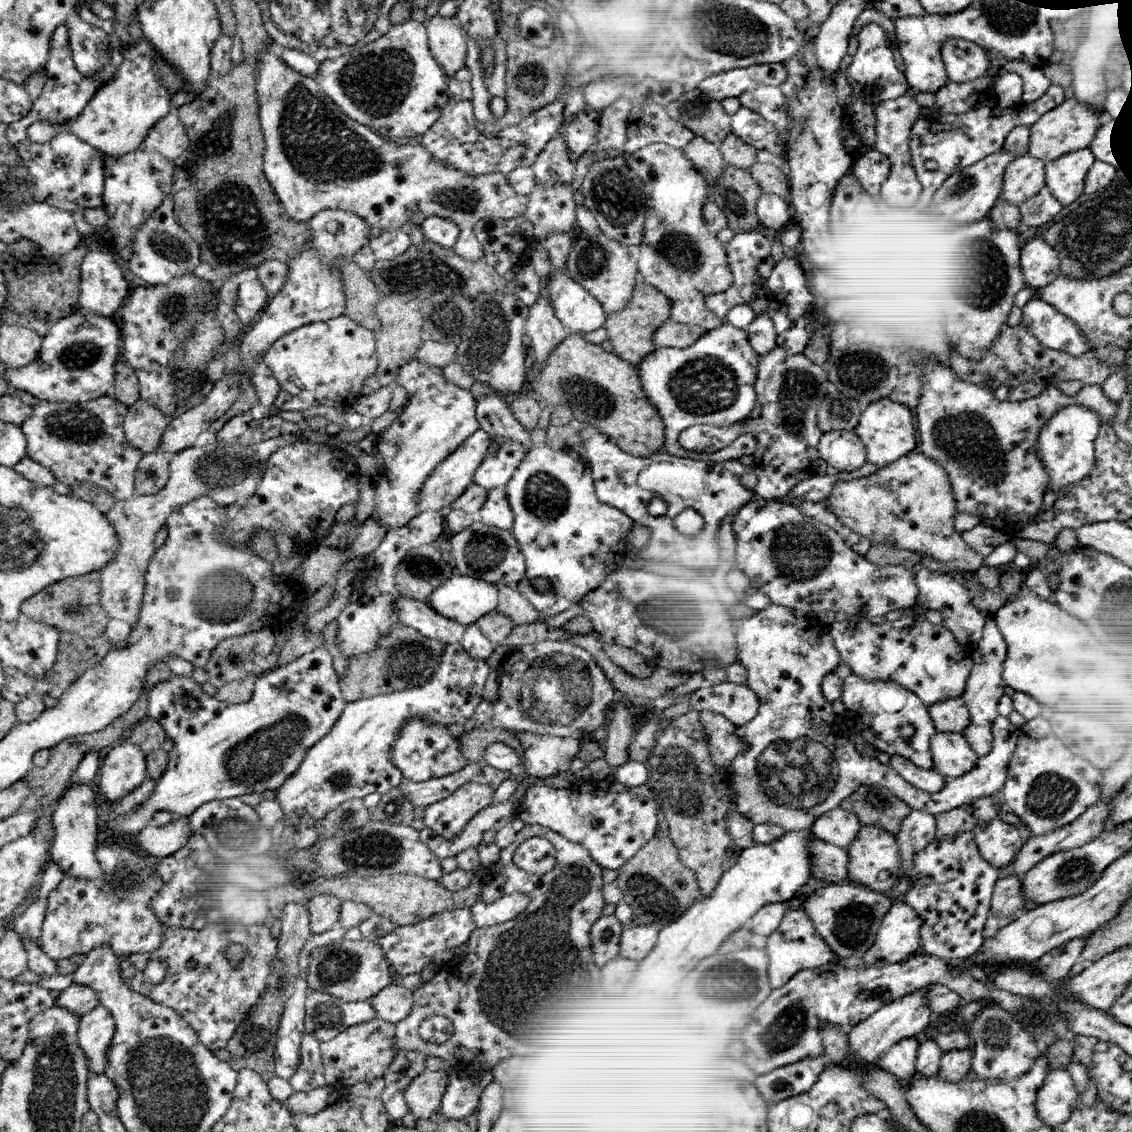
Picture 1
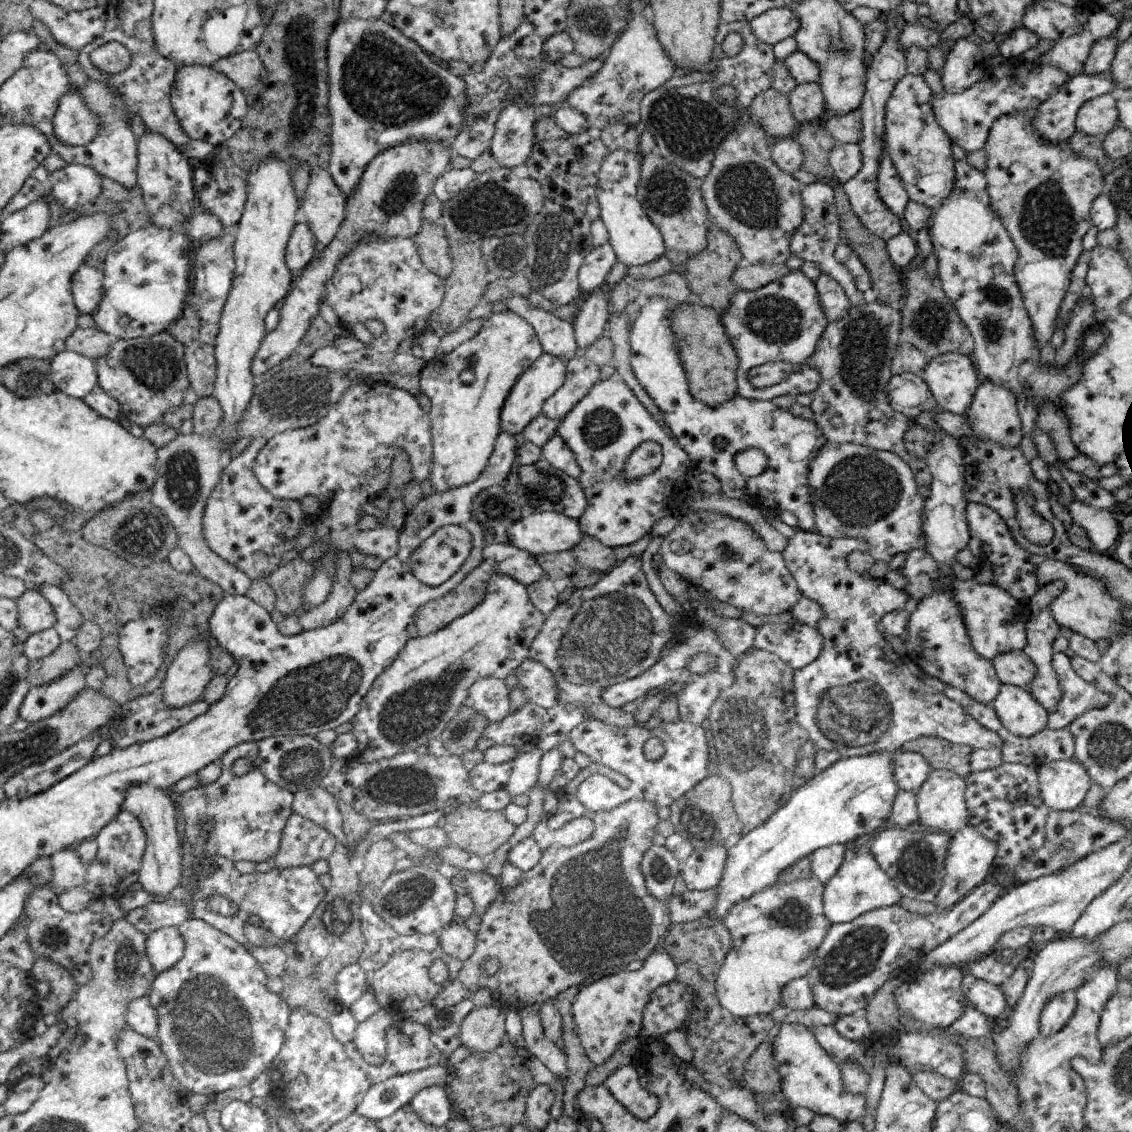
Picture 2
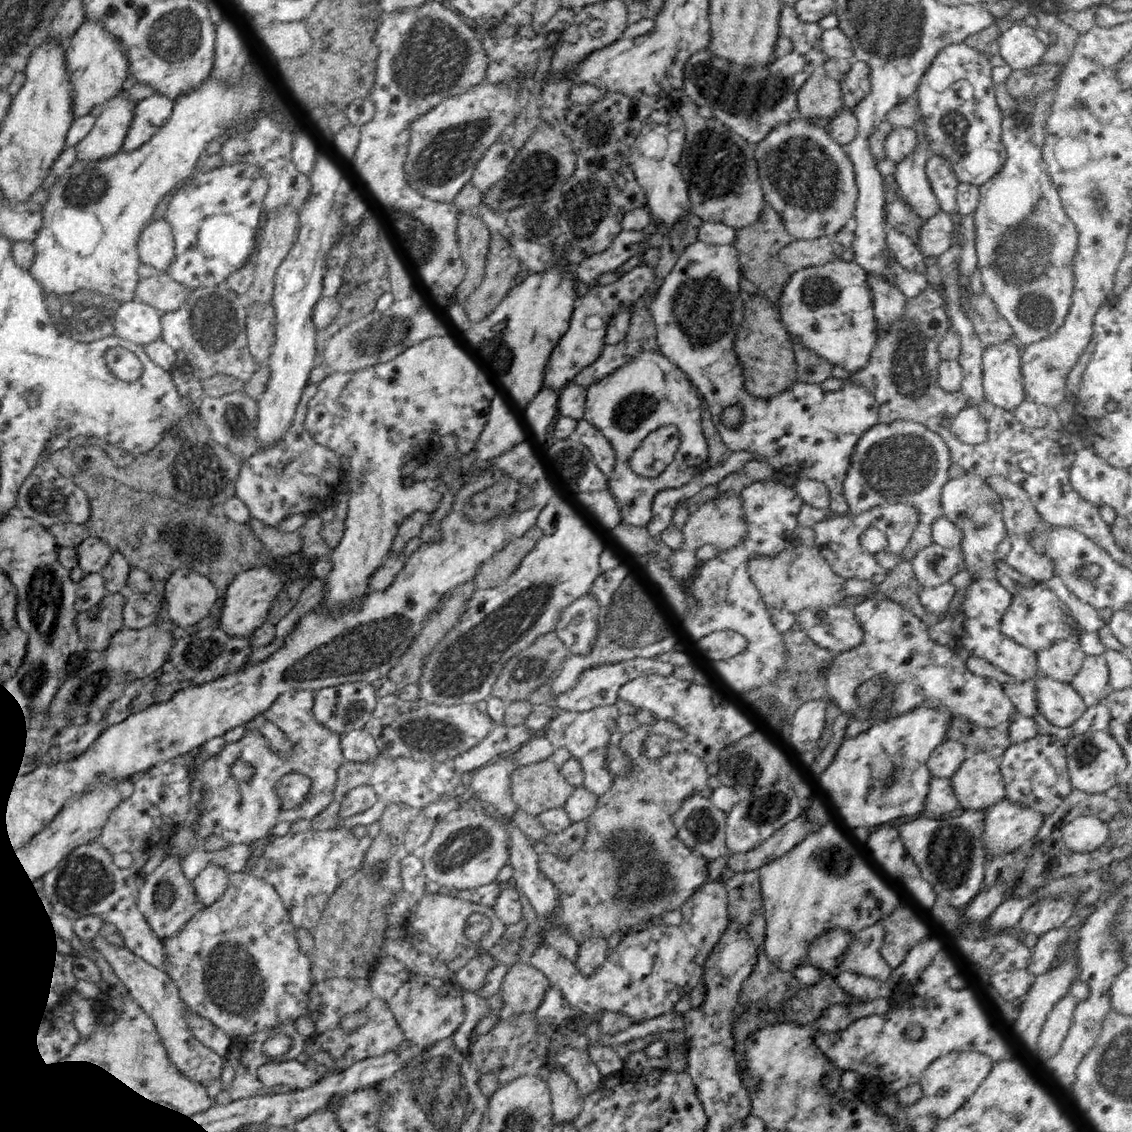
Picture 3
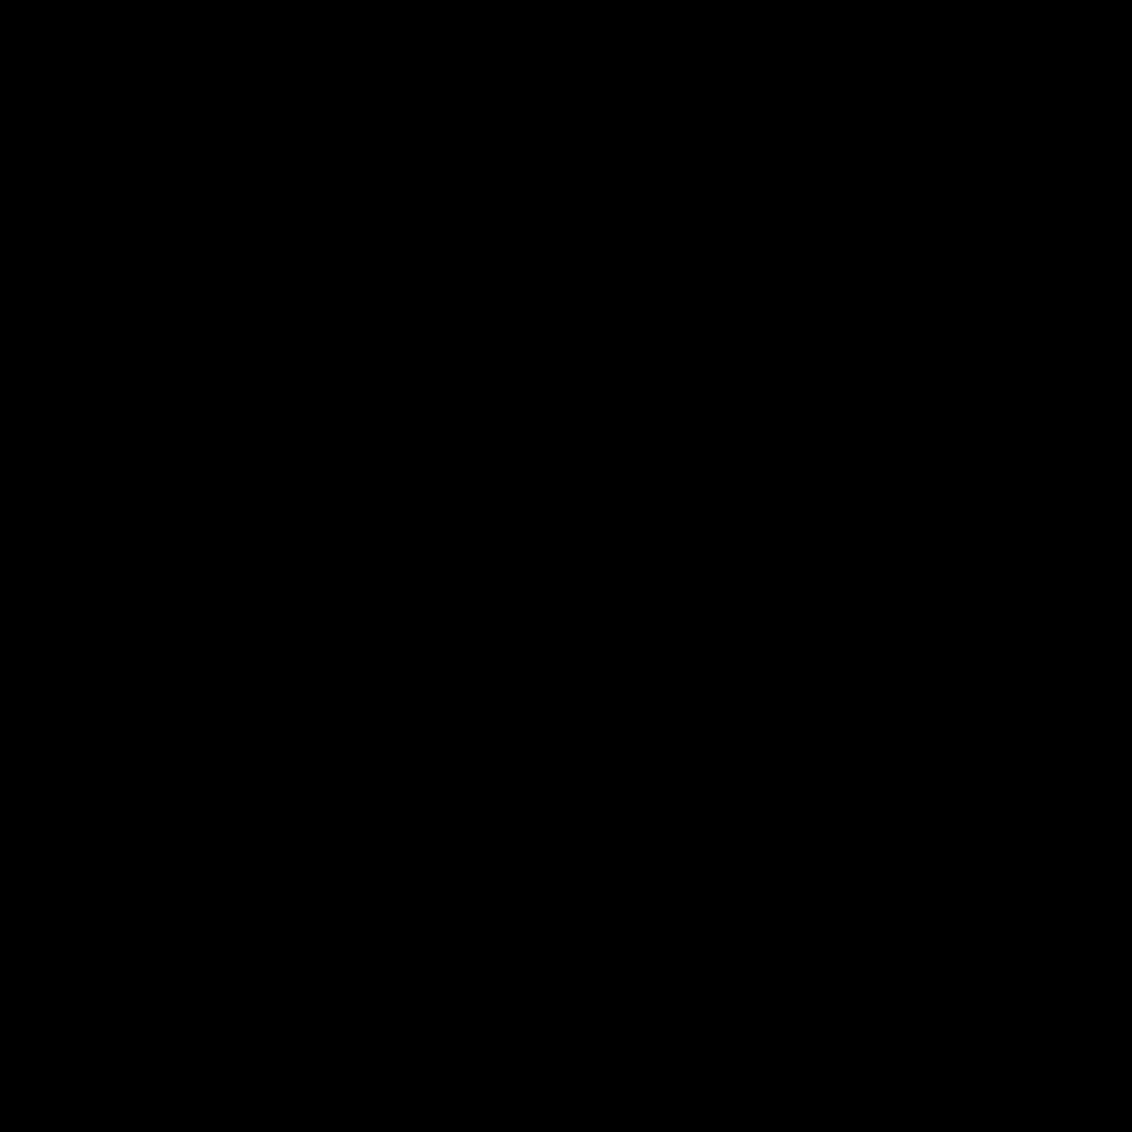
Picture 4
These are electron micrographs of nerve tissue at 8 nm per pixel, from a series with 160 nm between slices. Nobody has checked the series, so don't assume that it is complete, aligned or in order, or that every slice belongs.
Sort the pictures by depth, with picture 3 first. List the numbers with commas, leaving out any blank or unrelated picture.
3, 2, 1

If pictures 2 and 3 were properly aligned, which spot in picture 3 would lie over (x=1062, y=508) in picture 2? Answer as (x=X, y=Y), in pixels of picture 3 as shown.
(x=1100, y=489)

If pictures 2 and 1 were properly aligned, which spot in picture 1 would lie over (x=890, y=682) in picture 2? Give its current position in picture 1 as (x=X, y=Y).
(x=834, y=740)

